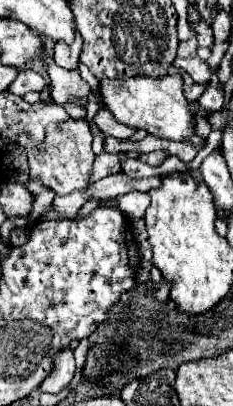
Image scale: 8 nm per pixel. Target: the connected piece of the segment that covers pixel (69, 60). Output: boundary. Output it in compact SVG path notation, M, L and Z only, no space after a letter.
M76 37L76 41L72 45L56 43L56 47L54 47L54 61L60 67L66 67L66 69L78 69L80 53L82 53L82 39L80 37Z

